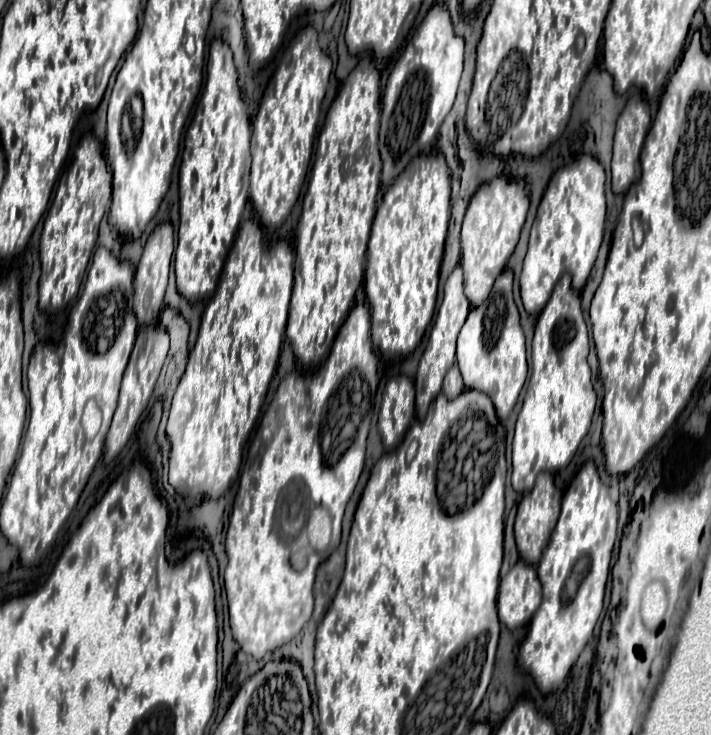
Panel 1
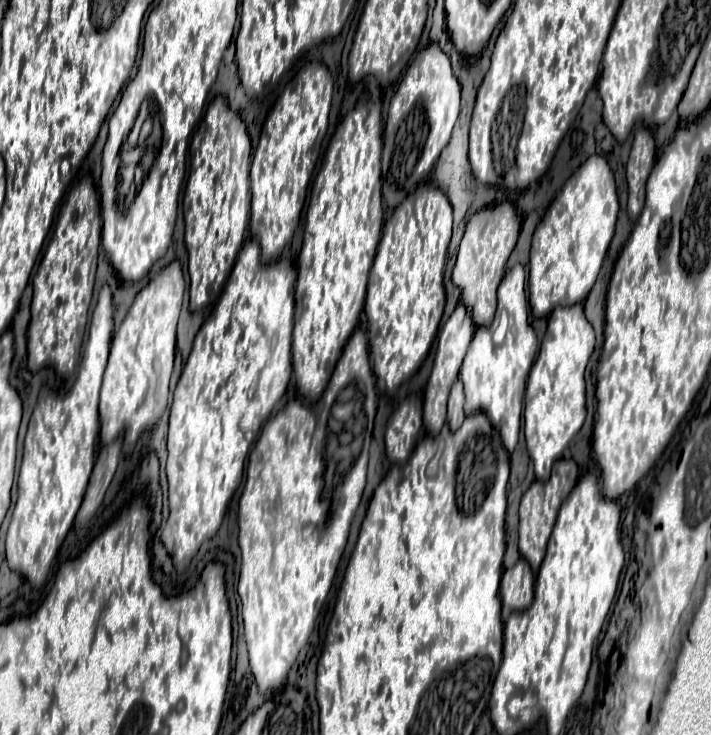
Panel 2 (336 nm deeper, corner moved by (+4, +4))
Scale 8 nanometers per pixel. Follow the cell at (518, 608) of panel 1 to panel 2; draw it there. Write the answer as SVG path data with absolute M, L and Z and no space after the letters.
M526 560L516 562L512 568L508 568L502 574L500 580L500 598L502 606L508 610L526 610L532 604L532 570Z

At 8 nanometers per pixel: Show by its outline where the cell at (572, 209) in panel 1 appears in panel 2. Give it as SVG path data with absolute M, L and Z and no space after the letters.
M590 156L562 186L558 196L548 206L544 218L536 226L532 234L530 248L530 276L528 276L528 292L530 292L530 308L536 318L546 318L556 306L572 306L576 302L584 302L590 288L596 282L602 260L606 256L608 244L614 234L614 224L618 216L618 196L614 174L608 162L602 156Z

